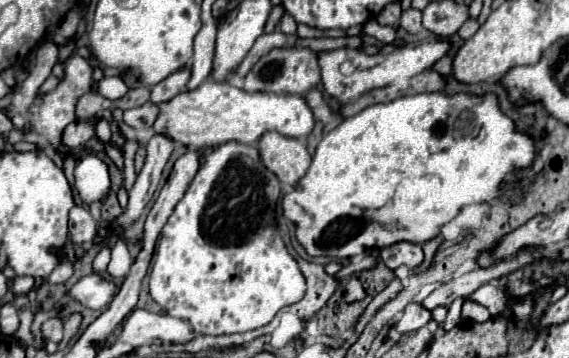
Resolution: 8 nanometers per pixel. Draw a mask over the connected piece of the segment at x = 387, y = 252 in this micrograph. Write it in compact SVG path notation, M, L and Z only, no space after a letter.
M396 242L394 246L386 246L380 250L380 258L382 262L390 268L396 270L398 266L406 264L408 268L414 268L422 262L424 254L420 244L412 244L412 242Z

